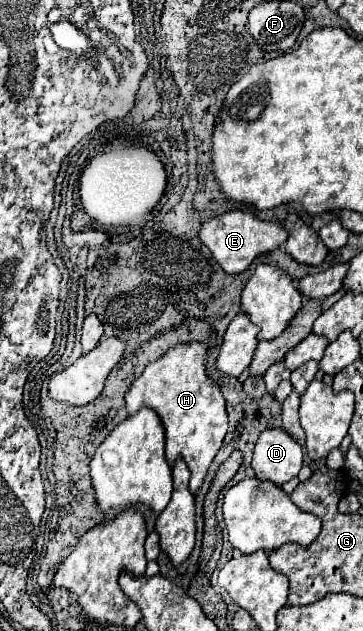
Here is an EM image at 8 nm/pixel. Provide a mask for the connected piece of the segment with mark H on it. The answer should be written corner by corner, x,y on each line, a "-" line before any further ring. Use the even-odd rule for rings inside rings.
192,342
168,350
162,358
148,364
142,376
138,376
126,392
126,410
130,416
136,414
142,406
156,410
160,416
166,430
166,460
170,466
174,466
178,456
186,460
192,472
190,492
194,496
200,490
228,430
226,402
222,398
220,386
204,374
206,348
208,346
204,342

